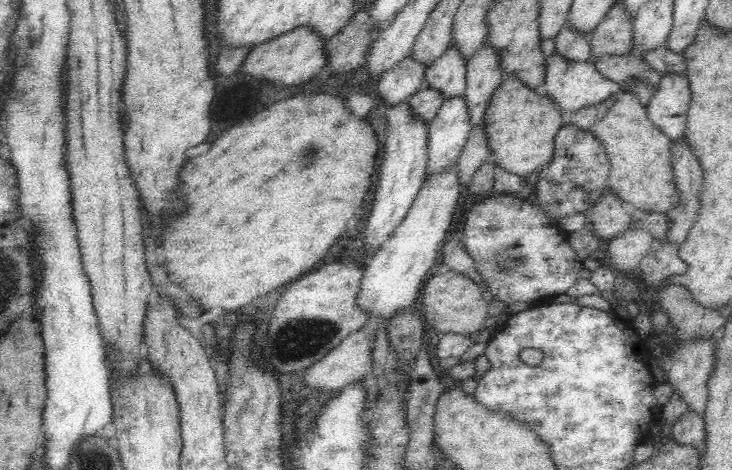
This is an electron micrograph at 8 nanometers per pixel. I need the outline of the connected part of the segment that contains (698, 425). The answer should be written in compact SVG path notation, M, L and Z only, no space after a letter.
M688 409L673 424L670 438L676 443L684 445L694 445L702 454L706 452L706 429L704 429L704 412L692 411Z

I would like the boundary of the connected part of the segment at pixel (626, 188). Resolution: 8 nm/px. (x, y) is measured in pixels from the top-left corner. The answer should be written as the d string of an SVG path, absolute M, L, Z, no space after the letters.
M618 92L606 116L590 128L606 147L610 163L607 187L616 193L630 209L667 212L678 206L676 183L672 174L671 139L648 120L647 105L642 105L636 94Z

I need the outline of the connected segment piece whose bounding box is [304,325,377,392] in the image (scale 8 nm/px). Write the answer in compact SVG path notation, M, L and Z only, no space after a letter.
M364 326L361 330L356 330L340 342L336 348L330 350L322 360L312 364L304 372L304 382L314 389L326 389L328 391L340 391L350 382L365 378L368 373L373 372L372 349L377 332L369 326Z

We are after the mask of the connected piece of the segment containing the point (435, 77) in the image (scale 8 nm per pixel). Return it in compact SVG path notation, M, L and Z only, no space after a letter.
M451 42L424 72L424 85L438 89L444 100L462 95L466 88L466 66L467 62Z

